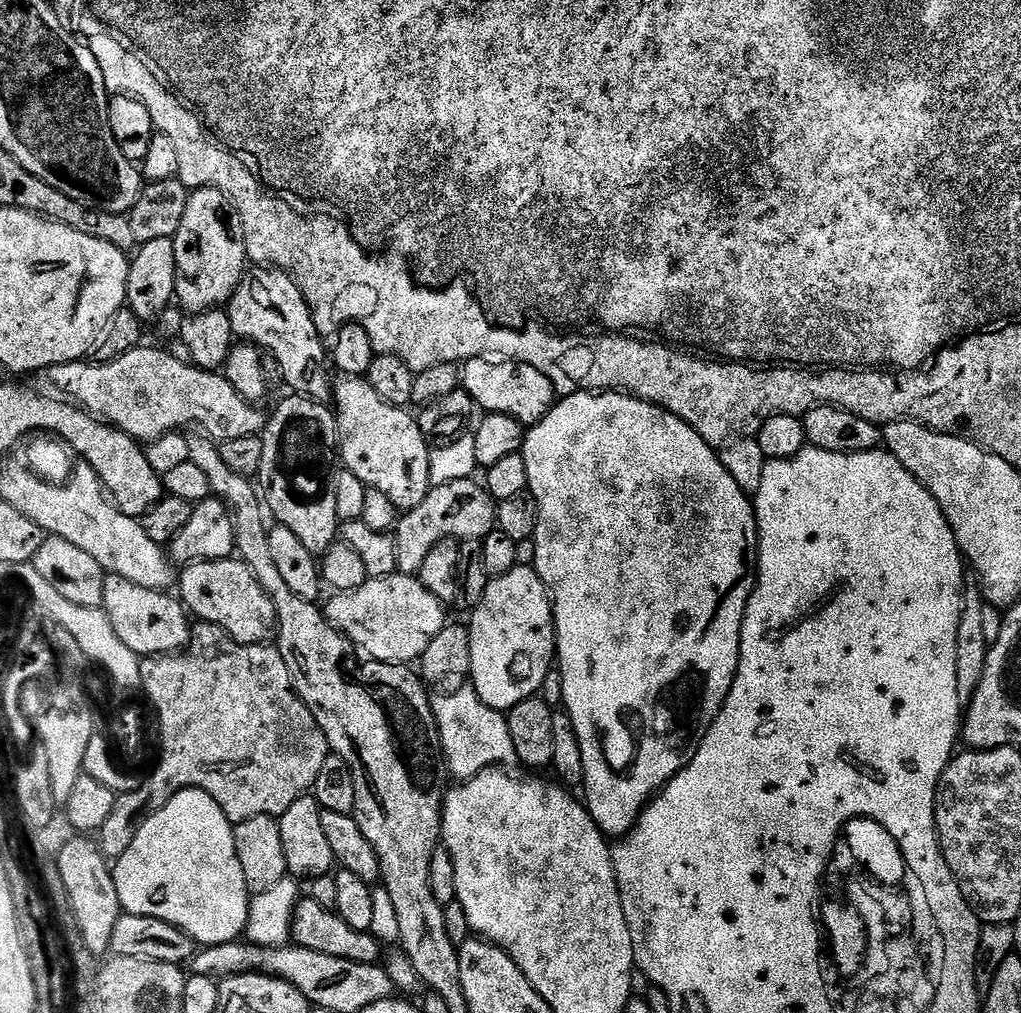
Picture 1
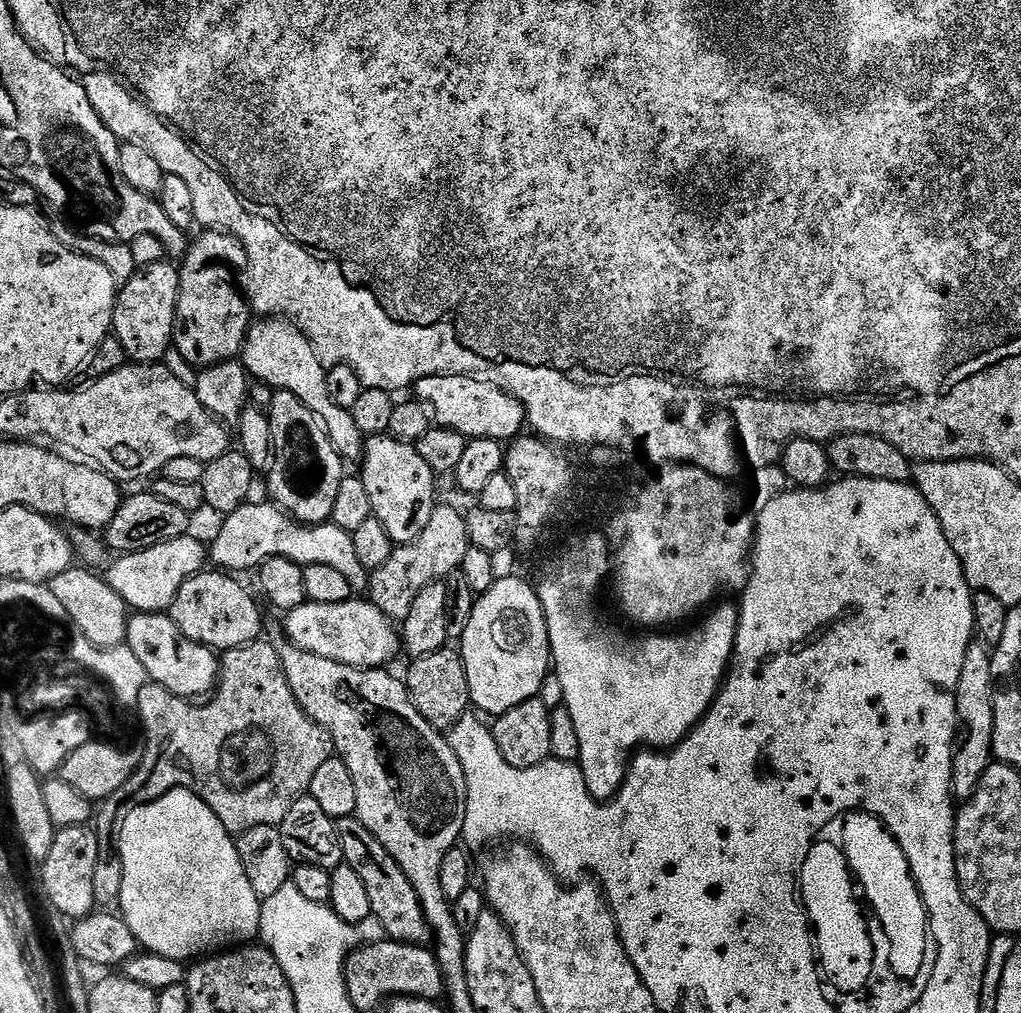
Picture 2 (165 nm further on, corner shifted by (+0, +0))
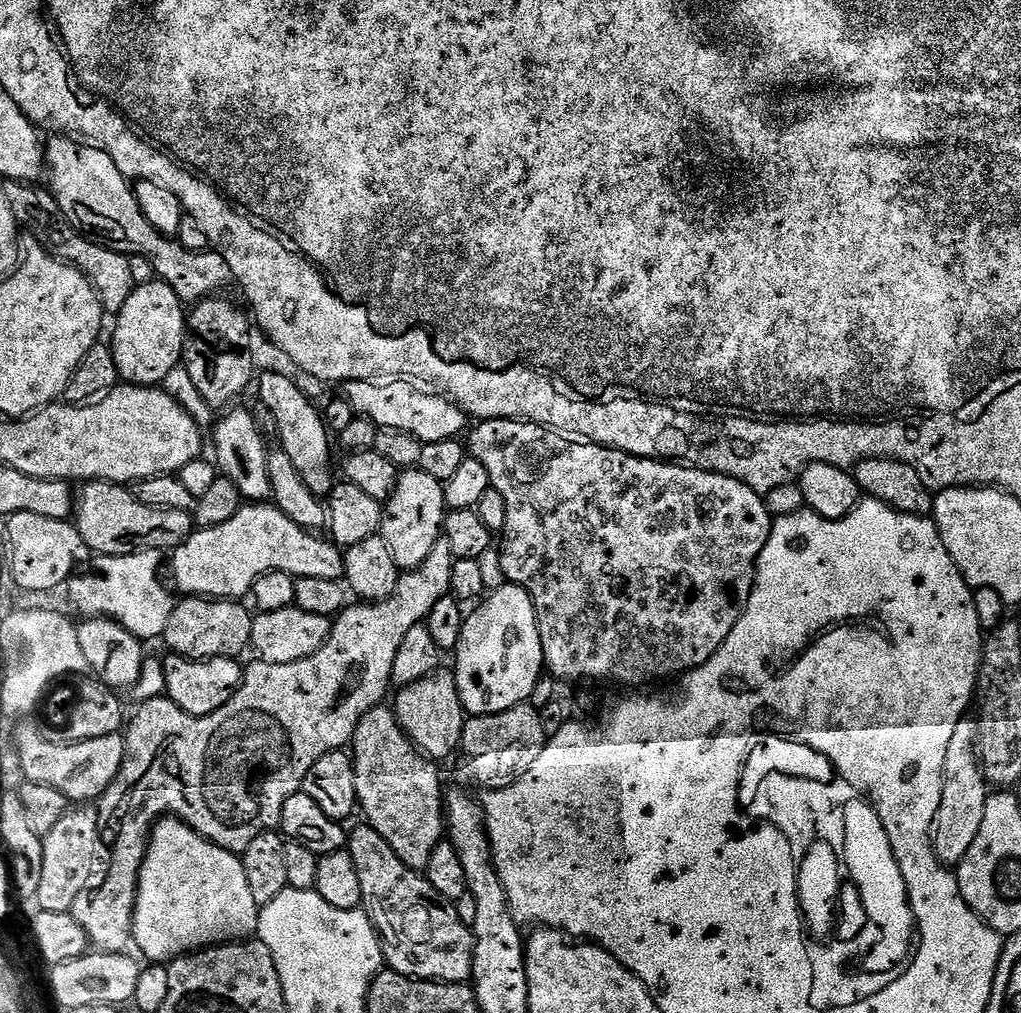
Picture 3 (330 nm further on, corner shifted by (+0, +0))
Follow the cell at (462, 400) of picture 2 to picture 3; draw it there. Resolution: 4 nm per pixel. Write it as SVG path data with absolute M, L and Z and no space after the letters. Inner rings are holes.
M392 378L387 382L350 380L343 388L343 399L348 401L357 417L372 421L377 429L389 428L410 434L418 438L423 445L457 439L461 435L459 432L463 433L470 424L469 417L447 396L443 394L427 396L426 393L416 389L419 387L415 383L404 378Z

